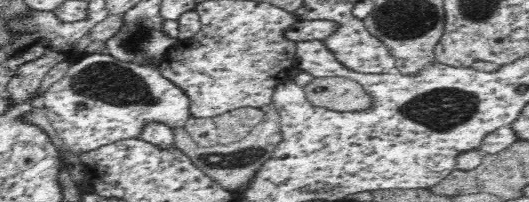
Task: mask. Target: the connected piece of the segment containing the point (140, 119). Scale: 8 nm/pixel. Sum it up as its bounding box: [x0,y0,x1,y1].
[39,50,192,154]

